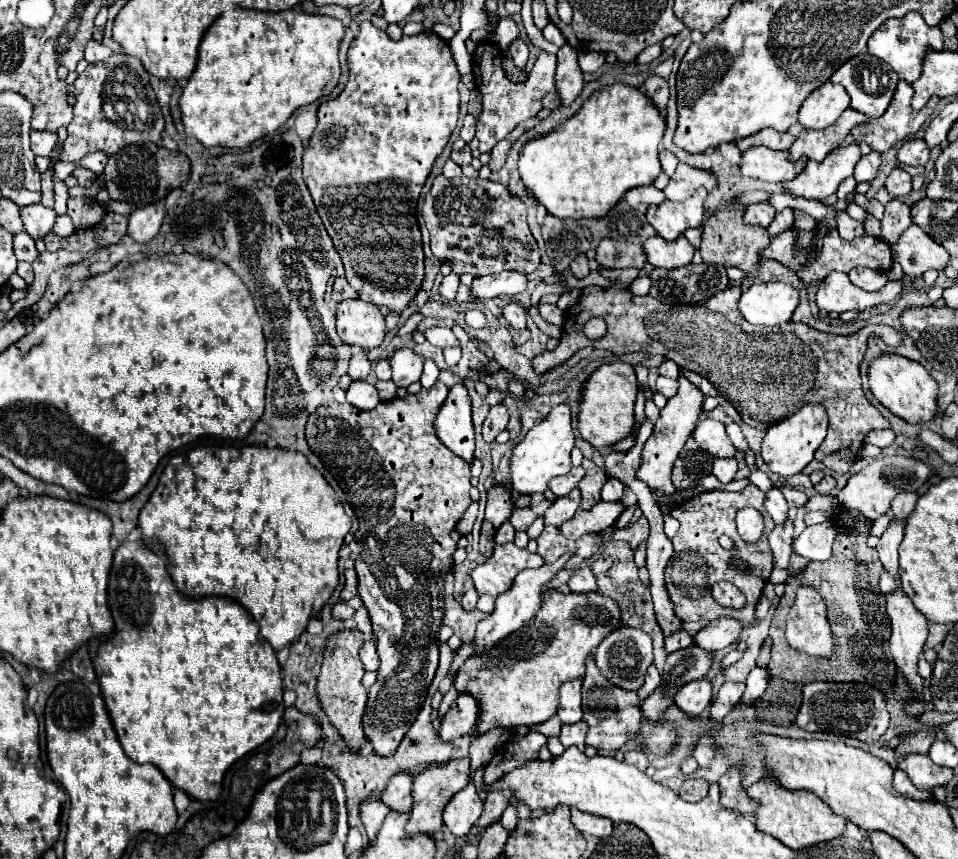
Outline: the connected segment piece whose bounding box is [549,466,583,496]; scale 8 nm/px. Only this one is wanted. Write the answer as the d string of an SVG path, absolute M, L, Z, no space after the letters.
M581 466L579 468L571 468L569 474L559 476L559 478L553 478L549 482L549 488L551 488L551 492L555 496L565 496L565 494L569 494L579 484L581 478L583 478L583 468Z

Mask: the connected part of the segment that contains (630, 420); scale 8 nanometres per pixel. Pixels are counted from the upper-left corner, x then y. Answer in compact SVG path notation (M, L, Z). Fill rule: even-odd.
M611 362L601 366L591 374L585 382L583 402L579 412L579 432L583 440L587 440L593 448L607 448L627 438L633 432L635 424L635 400L637 400L639 384L635 376L635 368L627 362Z

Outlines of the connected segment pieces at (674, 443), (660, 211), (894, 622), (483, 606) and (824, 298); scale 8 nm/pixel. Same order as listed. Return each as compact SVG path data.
M679 376L679 392L667 400L665 408L661 410L659 420L655 422L655 430L645 442L645 448L641 452L641 466L637 470L637 480L645 482L651 490L661 490L665 494L675 492L671 484L671 468L673 468L675 458L679 456L679 448L685 446L685 442L693 434L693 428L699 422L699 416L703 412L703 400L705 400L703 392L697 386L693 386L687 378Z
M699 188L685 202L665 200L663 204L651 206L647 210L647 220L661 238L671 242L671 240L679 238L687 228L701 226L701 222L705 218L705 206L703 206L705 198L707 198L707 190Z
M897 584L895 592L891 594L885 594L885 604L887 604L887 614L891 618L891 626L893 626L893 634L891 634L891 656L897 664L899 670L903 670L903 674L907 676L909 684L915 688L915 690L921 690L923 688L923 678L917 674L917 660L923 652L923 646L925 646L925 640L927 640L927 618L911 604L911 598L903 592L903 588Z
M513 542L495 546L493 556L475 566L471 572L471 578L479 592L477 610L491 614L497 596L511 588L513 578L525 568L539 566L543 566L543 558L539 554L531 554L527 548L517 548Z
M831 272L825 280L819 282L815 302L821 310L827 312L847 312L847 310L867 310L883 302L891 302L903 290L903 278L891 280L879 292L865 292L851 284L847 274Z

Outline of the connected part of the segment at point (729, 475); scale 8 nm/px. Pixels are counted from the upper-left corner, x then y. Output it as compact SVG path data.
M729 458L729 460L715 460L713 462L713 474L719 478L719 482L727 484L735 478L737 472L737 460Z

